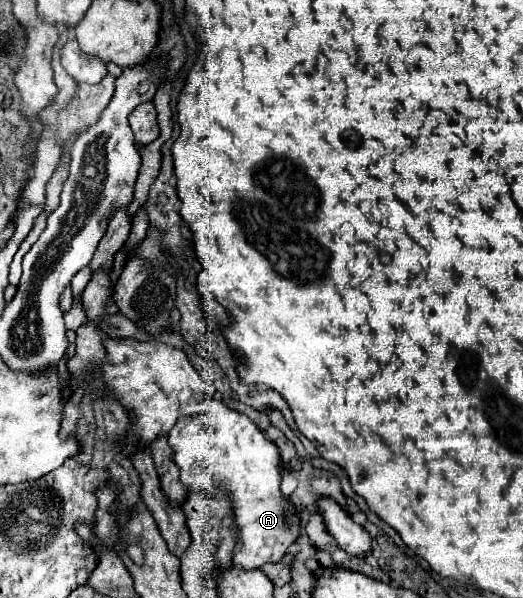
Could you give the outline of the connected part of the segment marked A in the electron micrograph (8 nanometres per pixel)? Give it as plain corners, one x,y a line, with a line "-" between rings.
227,408
225,418
181,418
173,430
169,430
169,446
173,450
173,462
181,468
181,482
189,490
207,490
215,492
217,488
225,488
233,494
233,510
235,510
235,522
241,536
241,546
233,552
233,564
243,570
253,570
263,566
265,562
279,562
291,542
299,536
299,520
295,518
295,512
291,510
291,504
285,500
279,484
281,484
281,472
279,472
279,450
277,446
255,426
251,418
245,414

